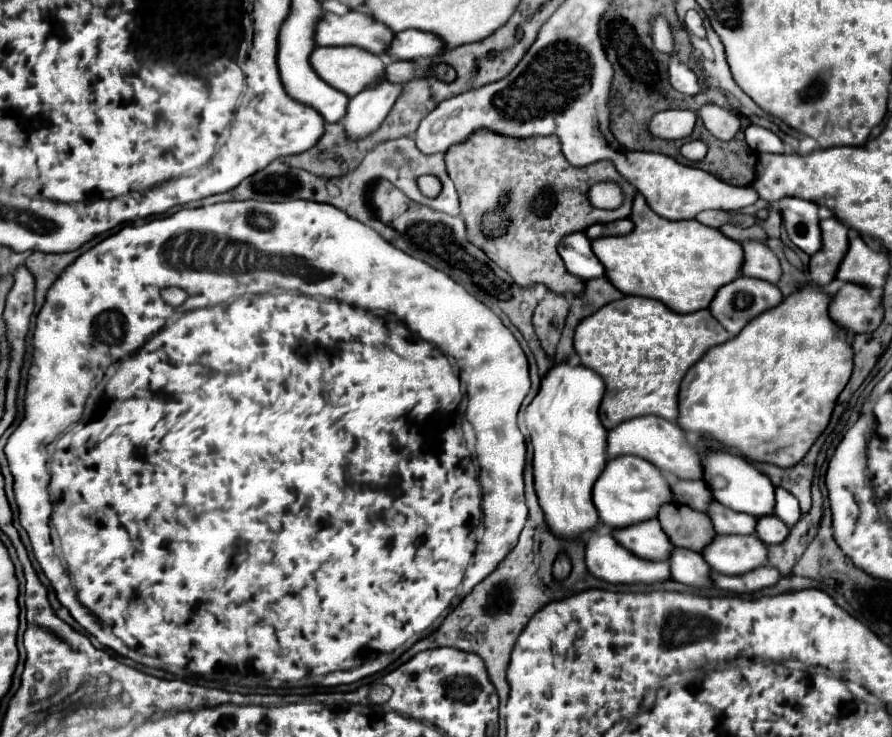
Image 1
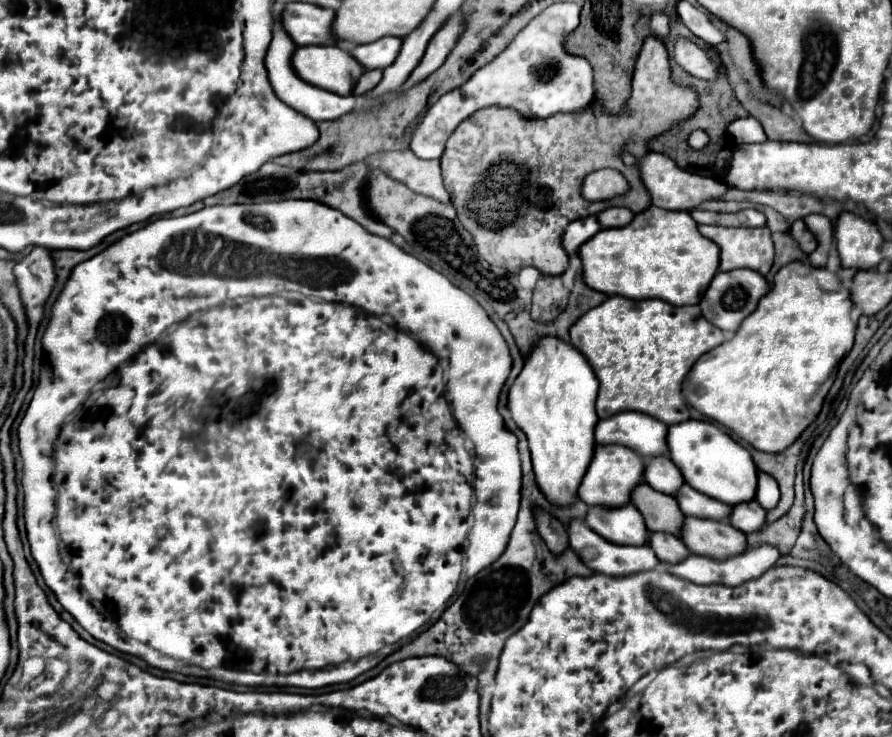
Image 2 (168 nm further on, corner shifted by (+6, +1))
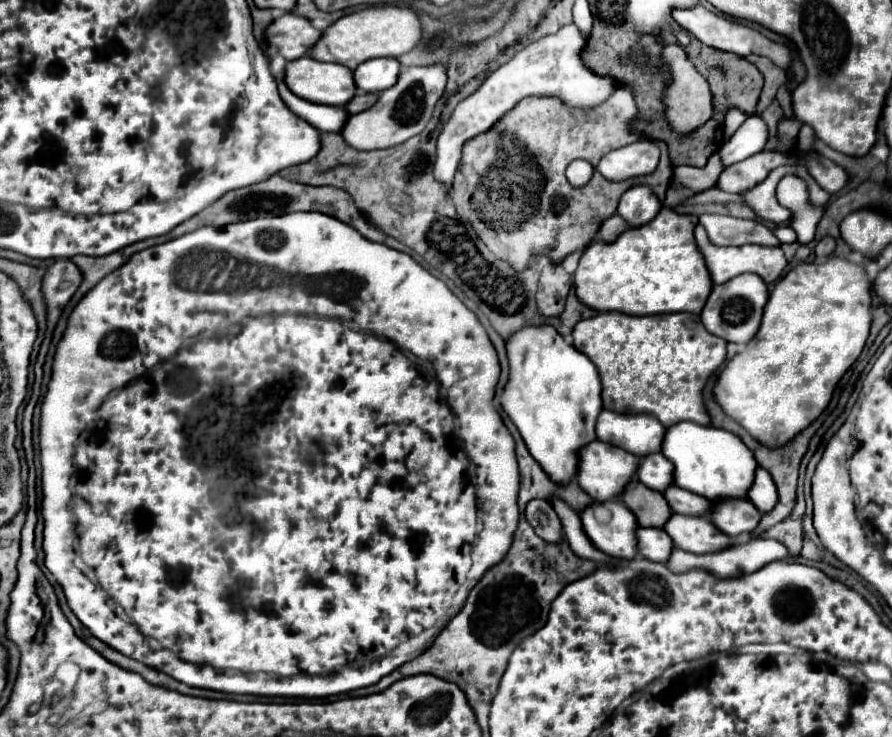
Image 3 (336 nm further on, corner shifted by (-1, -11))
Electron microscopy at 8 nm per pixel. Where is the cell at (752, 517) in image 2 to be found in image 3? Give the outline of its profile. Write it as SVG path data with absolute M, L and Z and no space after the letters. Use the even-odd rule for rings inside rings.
M725 498L725 502L713 502L711 506L715 506L715 510L711 510L711 522L727 536L735 538L741 532L751 532L759 520L761 520L761 512L755 510L755 506L747 500L747 498Z

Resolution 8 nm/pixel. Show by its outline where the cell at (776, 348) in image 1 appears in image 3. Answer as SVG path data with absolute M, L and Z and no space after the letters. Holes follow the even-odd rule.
M829 256L823 264L805 262L795 266L773 288L755 338L721 372L713 390L717 402L761 444L771 448L787 444L827 408L837 382L859 358L871 328L871 300L873 292L865 264Z

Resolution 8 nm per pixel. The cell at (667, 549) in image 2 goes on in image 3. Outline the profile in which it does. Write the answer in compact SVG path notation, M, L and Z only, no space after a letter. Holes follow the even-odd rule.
M635 530L637 536L637 550L643 558L651 562L667 562L673 550L673 542L665 530Z

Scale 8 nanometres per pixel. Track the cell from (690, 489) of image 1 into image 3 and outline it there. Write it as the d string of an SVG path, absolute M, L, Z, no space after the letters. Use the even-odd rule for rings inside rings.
M655 452L643 458L643 464L639 464L637 470L637 478L649 488L665 492L665 488L673 484L673 466L667 462L667 458L663 458L661 452Z

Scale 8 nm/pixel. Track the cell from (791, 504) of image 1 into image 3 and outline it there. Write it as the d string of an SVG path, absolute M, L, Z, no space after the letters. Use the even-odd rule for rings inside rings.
M757 466L755 470L755 482L747 492L747 498L751 498L755 508L763 514L775 506L775 482L771 482L771 474L767 474L767 470L763 470L761 466Z

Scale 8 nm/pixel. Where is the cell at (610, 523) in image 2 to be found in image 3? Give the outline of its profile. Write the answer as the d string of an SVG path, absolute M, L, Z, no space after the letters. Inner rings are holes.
M601 502L609 512L611 520L607 524L599 522L595 518L593 506L587 506L581 510L581 522L583 530L589 536L591 544L597 546L603 554L615 558L615 560L631 560L637 554L637 538L635 538L635 516L619 502Z

